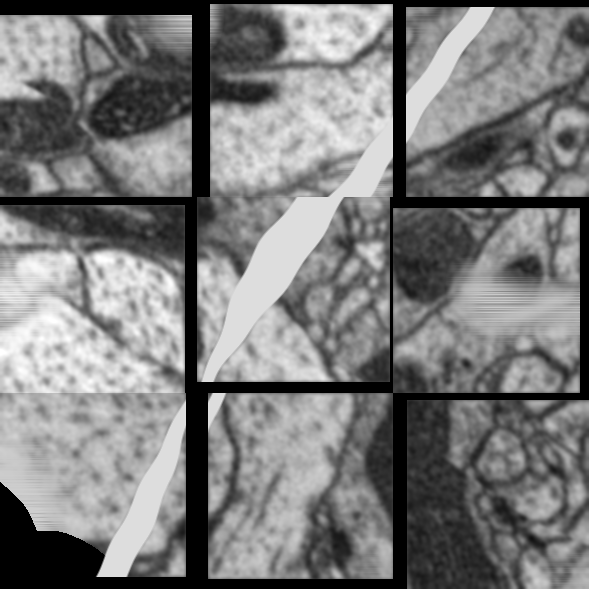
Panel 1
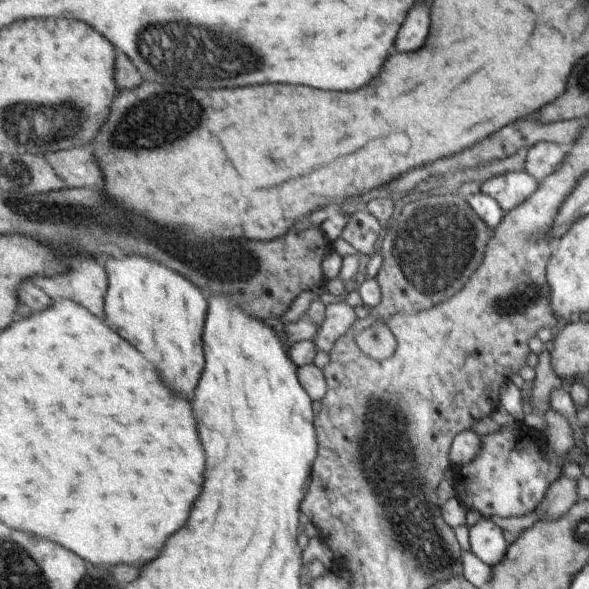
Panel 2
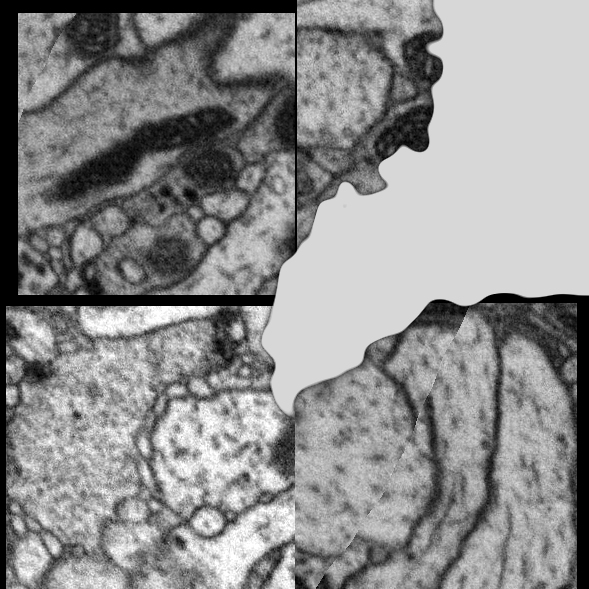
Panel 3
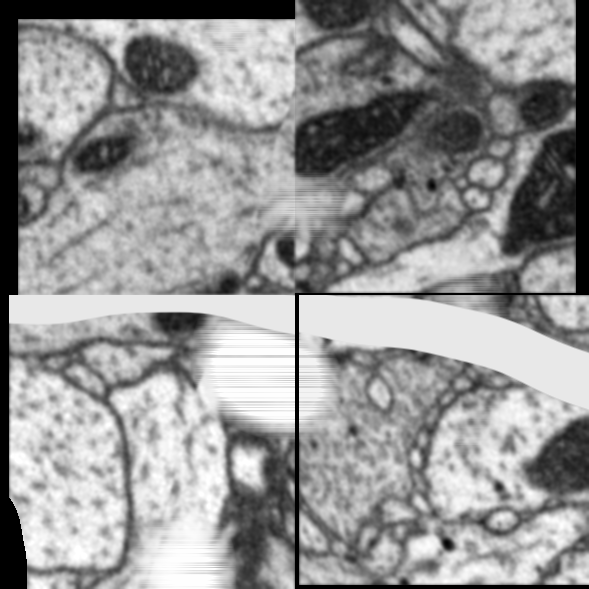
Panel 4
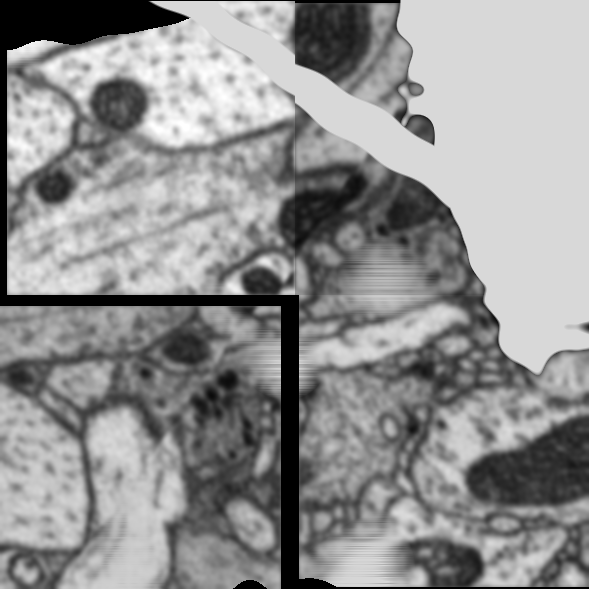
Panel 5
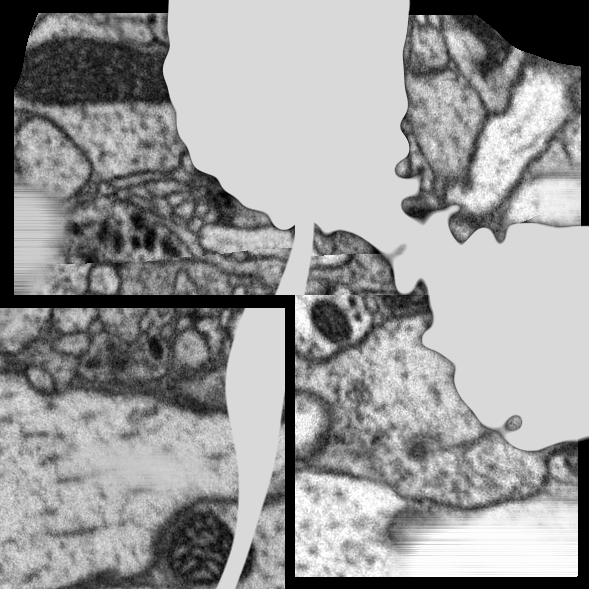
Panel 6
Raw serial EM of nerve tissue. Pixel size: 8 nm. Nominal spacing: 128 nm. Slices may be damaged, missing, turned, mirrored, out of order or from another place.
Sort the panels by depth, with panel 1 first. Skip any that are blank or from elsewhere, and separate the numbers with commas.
1, 2, 3, 4, 5, 6

